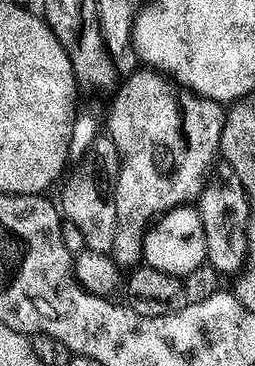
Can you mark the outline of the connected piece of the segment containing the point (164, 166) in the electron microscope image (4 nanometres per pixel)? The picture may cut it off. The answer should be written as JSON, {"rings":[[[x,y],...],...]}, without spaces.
{"rings":[[[152,70],[140,71],[144,72],[134,73],[124,85],[119,85],[121,88],[112,102],[108,124],[106,120],[107,135],[111,136],[116,153],[120,155],[114,187],[111,189],[112,201],[116,207],[116,229],[110,255],[124,270],[141,263],[144,233],[157,216],[169,212],[171,208],[182,208],[199,201],[206,177],[218,160],[225,114],[225,109],[217,100],[207,100],[197,92],[181,88],[163,74]]]}

